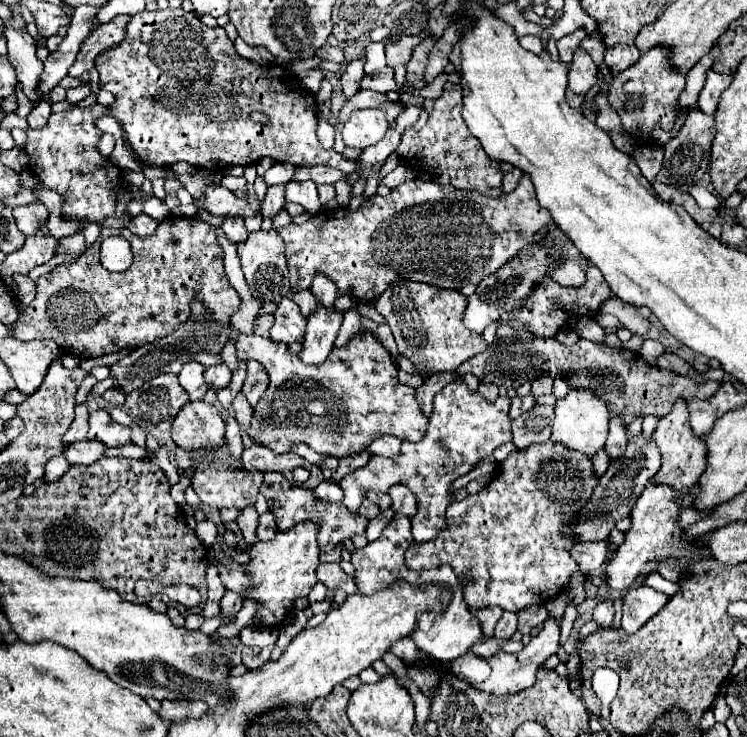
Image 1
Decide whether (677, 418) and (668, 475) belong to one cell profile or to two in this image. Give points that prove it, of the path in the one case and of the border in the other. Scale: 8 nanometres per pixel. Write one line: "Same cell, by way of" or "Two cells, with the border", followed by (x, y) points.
Same cell, by way of (673, 448)

